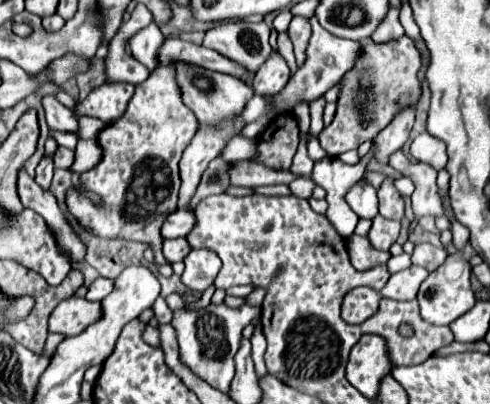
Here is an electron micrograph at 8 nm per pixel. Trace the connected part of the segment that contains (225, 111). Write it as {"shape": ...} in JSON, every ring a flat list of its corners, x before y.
{"shape":[[182,61,174,63,174,69,176,69,176,85,180,89,182,101,196,115,200,123,214,125,214,123,220,123,224,117,234,117,236,113,240,113,240,109,244,109,248,99,254,95,248,83,226,73,206,71,204,67,182,63]]}

